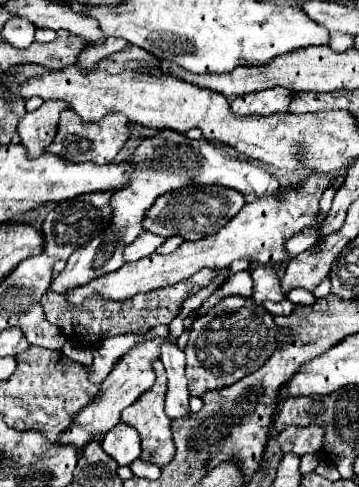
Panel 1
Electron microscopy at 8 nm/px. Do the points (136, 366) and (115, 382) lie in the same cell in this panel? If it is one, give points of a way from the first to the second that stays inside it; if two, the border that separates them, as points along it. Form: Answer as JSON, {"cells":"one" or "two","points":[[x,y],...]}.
{"cells":"one","points":[[116,382]]}

